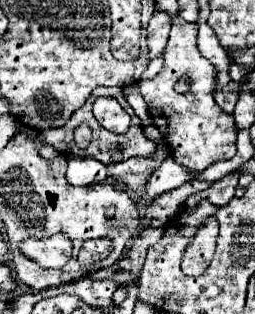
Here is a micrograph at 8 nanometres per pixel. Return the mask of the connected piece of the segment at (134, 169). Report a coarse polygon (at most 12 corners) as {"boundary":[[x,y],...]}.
{"boundary":[[159,143],[155,157],[109,165],[115,181],[141,191],[169,155]]}

